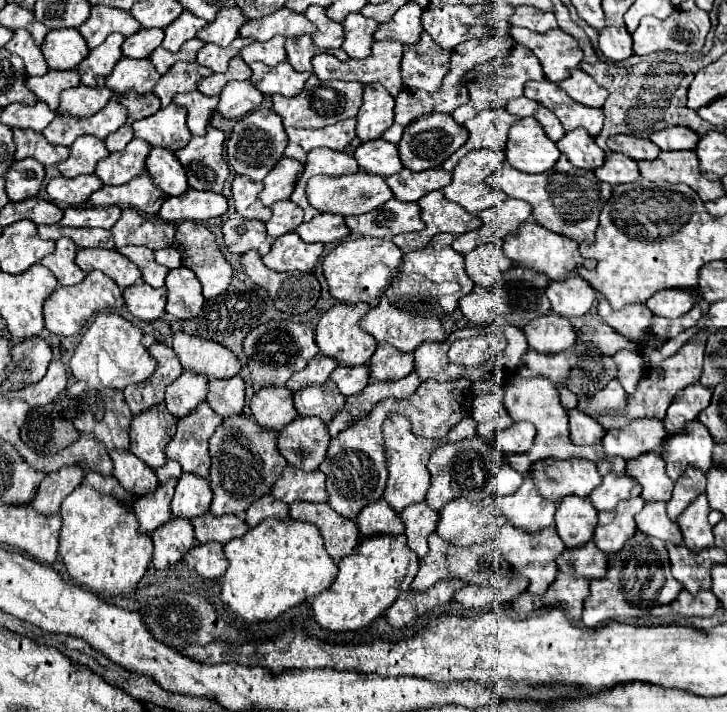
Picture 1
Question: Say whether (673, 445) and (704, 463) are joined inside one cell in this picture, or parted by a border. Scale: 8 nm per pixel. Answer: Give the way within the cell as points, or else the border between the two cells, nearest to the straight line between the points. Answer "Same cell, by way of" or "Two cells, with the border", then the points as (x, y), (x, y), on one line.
Same cell, by way of (698, 450)

